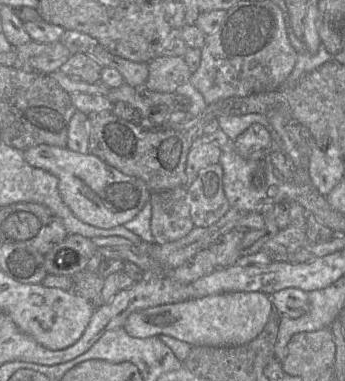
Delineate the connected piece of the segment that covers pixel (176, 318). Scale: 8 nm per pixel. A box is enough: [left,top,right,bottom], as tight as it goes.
[123,292,273,346]

